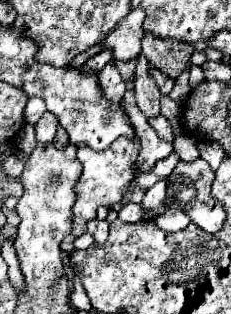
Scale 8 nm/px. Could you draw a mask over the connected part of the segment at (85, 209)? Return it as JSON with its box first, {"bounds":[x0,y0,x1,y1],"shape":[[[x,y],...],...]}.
{"bounds":[73,137,139,237],"shape":[[[119,137],[113,141],[113,145],[101,153],[95,153],[85,145],[77,150],[77,157],[83,165],[83,173],[75,185],[75,205],[73,205],[73,235],[79,237],[85,233],[85,223],[89,219],[95,219],[99,207],[111,209],[113,205],[121,203],[131,179],[137,171],[137,155],[139,155],[139,141],[133,137]]]}

